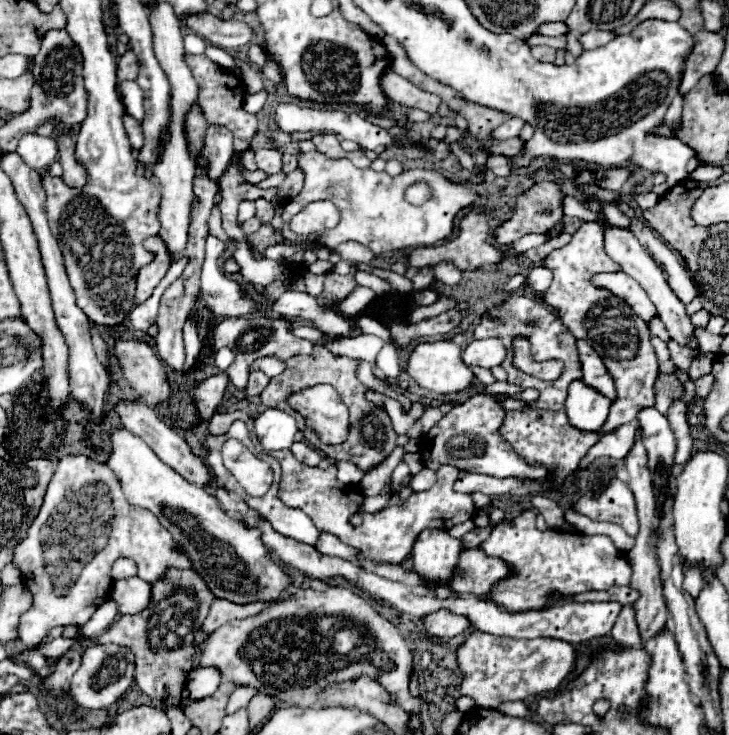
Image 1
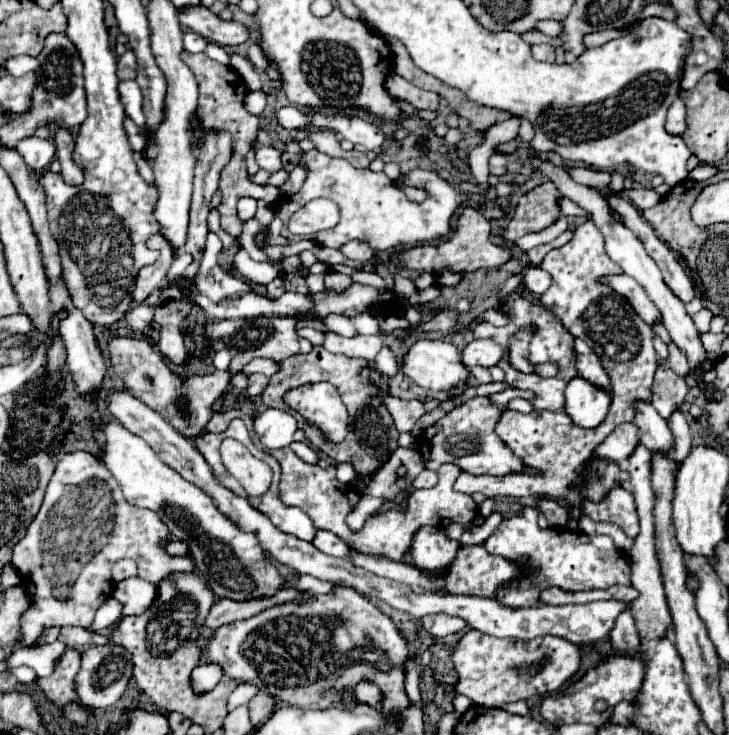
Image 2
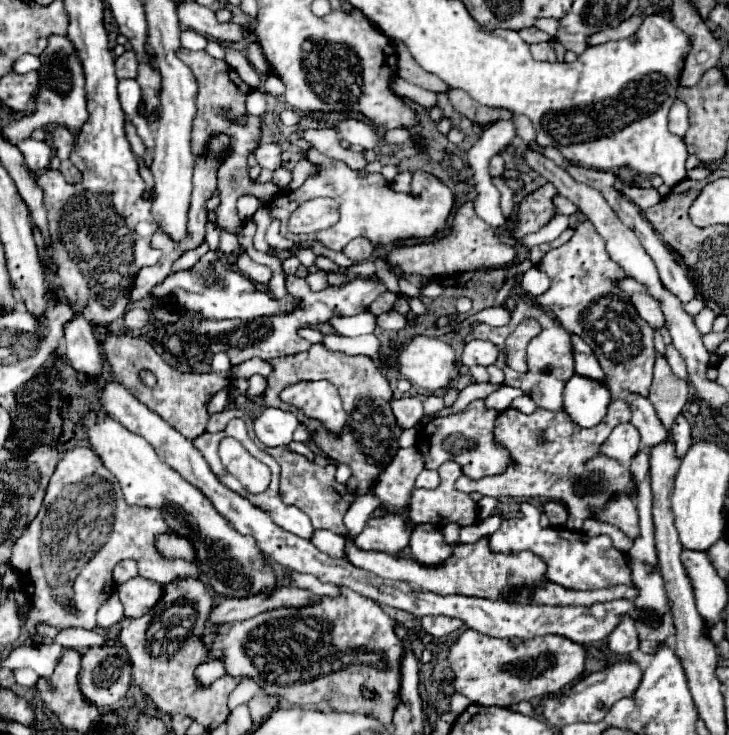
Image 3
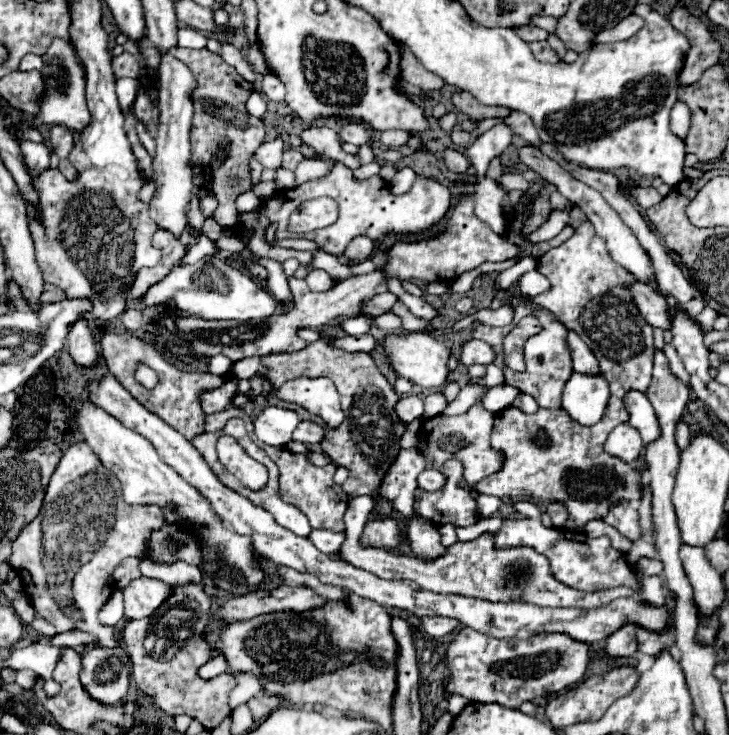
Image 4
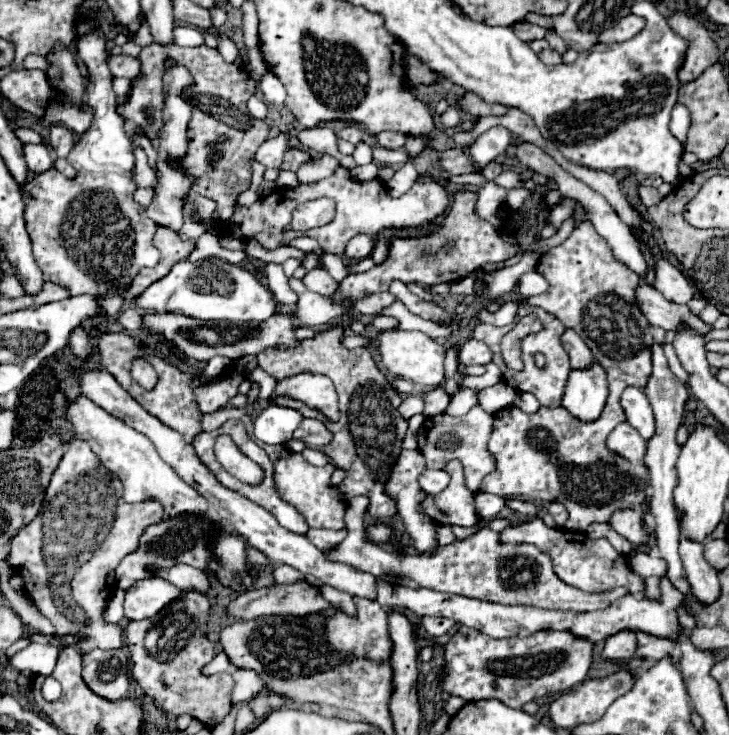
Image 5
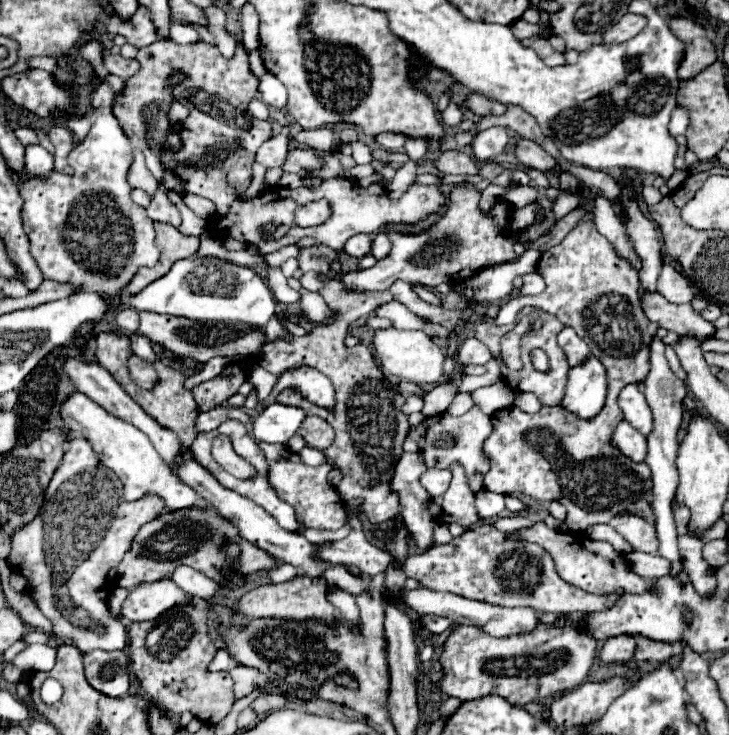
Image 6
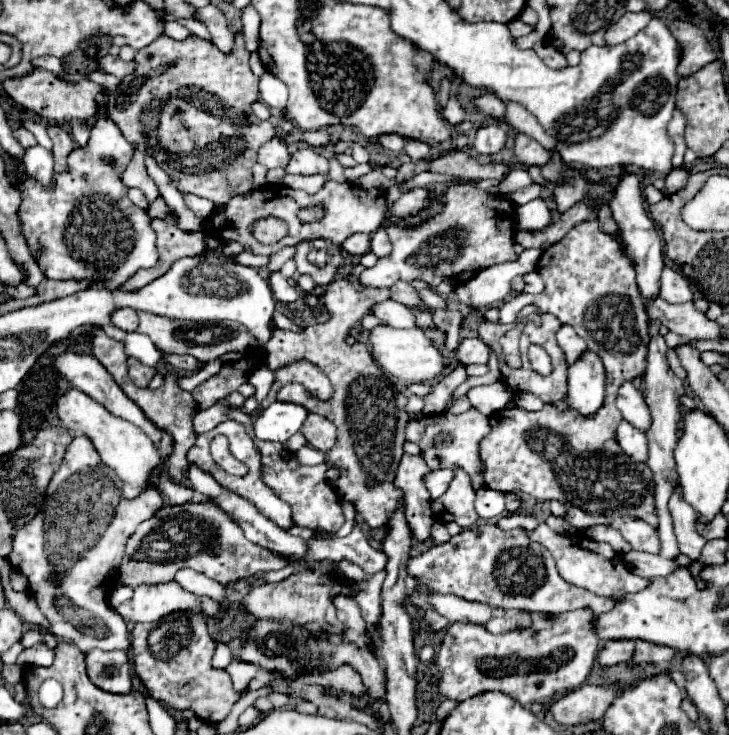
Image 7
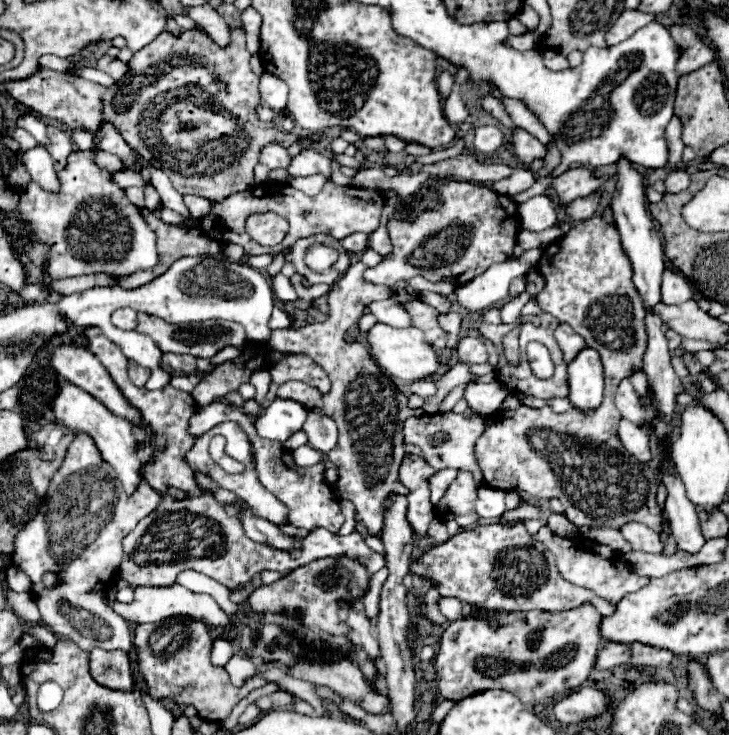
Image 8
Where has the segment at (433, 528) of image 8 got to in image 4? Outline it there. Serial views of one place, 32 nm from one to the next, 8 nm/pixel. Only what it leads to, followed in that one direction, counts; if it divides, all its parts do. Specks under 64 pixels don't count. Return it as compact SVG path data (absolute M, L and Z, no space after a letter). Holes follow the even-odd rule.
M444 524L444 526L440 526L438 528L438 532L440 532L440 538L442 538L442 544L444 546L450 546L450 544L454 544L458 538L456 538L456 532L454 532L454 524Z

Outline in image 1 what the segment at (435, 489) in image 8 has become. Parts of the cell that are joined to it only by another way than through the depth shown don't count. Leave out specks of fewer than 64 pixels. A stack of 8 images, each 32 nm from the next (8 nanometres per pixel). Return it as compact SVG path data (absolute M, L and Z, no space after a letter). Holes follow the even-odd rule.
M424 468L420 474L414 476L414 480L410 482L410 488L412 488L414 492L420 492L420 490L428 490L428 488L432 488L434 484L436 484L436 472Z

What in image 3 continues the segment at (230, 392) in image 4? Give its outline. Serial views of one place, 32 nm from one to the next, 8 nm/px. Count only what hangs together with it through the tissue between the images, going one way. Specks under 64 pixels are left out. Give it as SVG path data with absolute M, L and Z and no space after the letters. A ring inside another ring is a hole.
M230 382L226 388L218 390L218 392L216 392L216 394L210 398L210 404L206 406L206 410L208 410L210 414L214 414L216 410L224 410L224 408L226 408L226 404L228 404L228 396L230 396L232 388L234 388L234 384Z

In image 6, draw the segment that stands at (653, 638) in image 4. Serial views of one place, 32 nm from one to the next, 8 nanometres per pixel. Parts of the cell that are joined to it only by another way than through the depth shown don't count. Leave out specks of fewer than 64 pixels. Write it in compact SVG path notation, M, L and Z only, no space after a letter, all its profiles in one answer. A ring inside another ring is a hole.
M636 638L636 652L634 652L634 662L640 660L650 660L650 662L666 662L674 654L674 648L662 642L652 642L646 638Z

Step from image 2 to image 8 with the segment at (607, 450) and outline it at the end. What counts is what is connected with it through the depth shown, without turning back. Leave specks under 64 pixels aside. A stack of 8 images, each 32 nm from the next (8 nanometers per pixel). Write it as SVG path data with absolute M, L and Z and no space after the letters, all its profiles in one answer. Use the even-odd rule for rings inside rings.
M622 418L620 426L618 426L618 436L620 436L622 446L632 456L636 456L636 460L640 460L644 464L650 464L650 460L652 460L650 440L648 440L648 434L642 428L638 428L634 422Z

